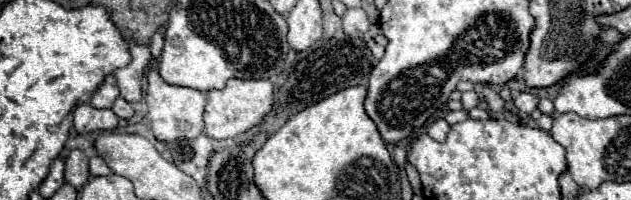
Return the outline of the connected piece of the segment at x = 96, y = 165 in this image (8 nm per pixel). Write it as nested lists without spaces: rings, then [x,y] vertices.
[[[97,156],[89,160],[89,172],[91,172],[91,176],[109,176],[111,174],[109,166],[101,158],[97,158]]]

